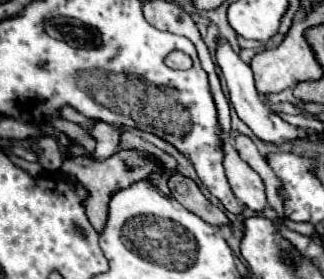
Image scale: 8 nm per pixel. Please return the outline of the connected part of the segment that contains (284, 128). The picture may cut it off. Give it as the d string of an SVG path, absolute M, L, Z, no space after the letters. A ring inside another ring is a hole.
M218 37L216 39L218 47L216 47L216 63L226 79L226 85L228 85L228 91L230 91L230 101L238 113L238 117L256 133L256 137L260 137L262 141L272 141L272 143L286 143L294 137L302 137L304 135L304 129L300 127L294 127L290 123L286 123L280 115L276 115L264 101L264 97L256 91L256 85L254 85L254 77L252 77L252 69L250 65L246 65L238 53L232 51L230 43L224 39L224 37Z

